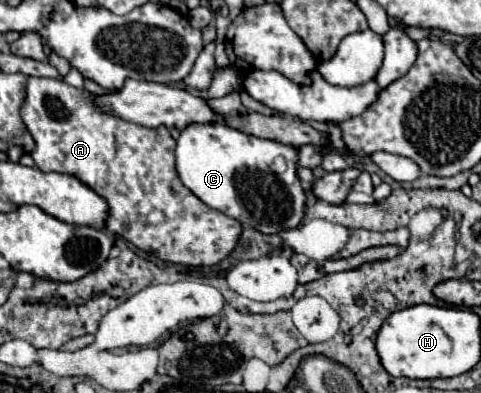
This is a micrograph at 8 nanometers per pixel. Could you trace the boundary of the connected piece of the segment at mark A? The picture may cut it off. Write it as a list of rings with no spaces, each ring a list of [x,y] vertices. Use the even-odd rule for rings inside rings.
[[[30,78],[26,92],[28,96],[22,106],[22,120],[36,142],[36,150],[32,152],[36,166],[42,172],[72,174],[106,198],[110,206],[110,216],[106,222],[108,232],[126,238],[144,252],[154,252],[164,262],[194,268],[214,266],[236,248],[242,232],[240,222],[206,206],[180,182],[174,168],[176,140],[170,136],[166,126],[144,128],[112,114],[102,114],[96,110],[92,96],[86,90],[68,86],[58,78]]]

